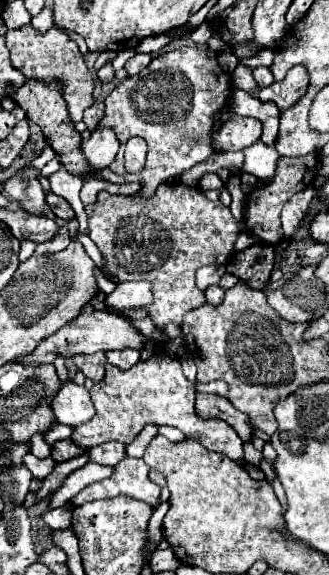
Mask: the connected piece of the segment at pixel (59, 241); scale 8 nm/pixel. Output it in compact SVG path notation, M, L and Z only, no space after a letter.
M58 226L58 234L56 234L52 240L38 244L38 246L36 246L36 254L60 252L60 250L64 250L68 244L70 244L70 232L68 232L68 226Z

